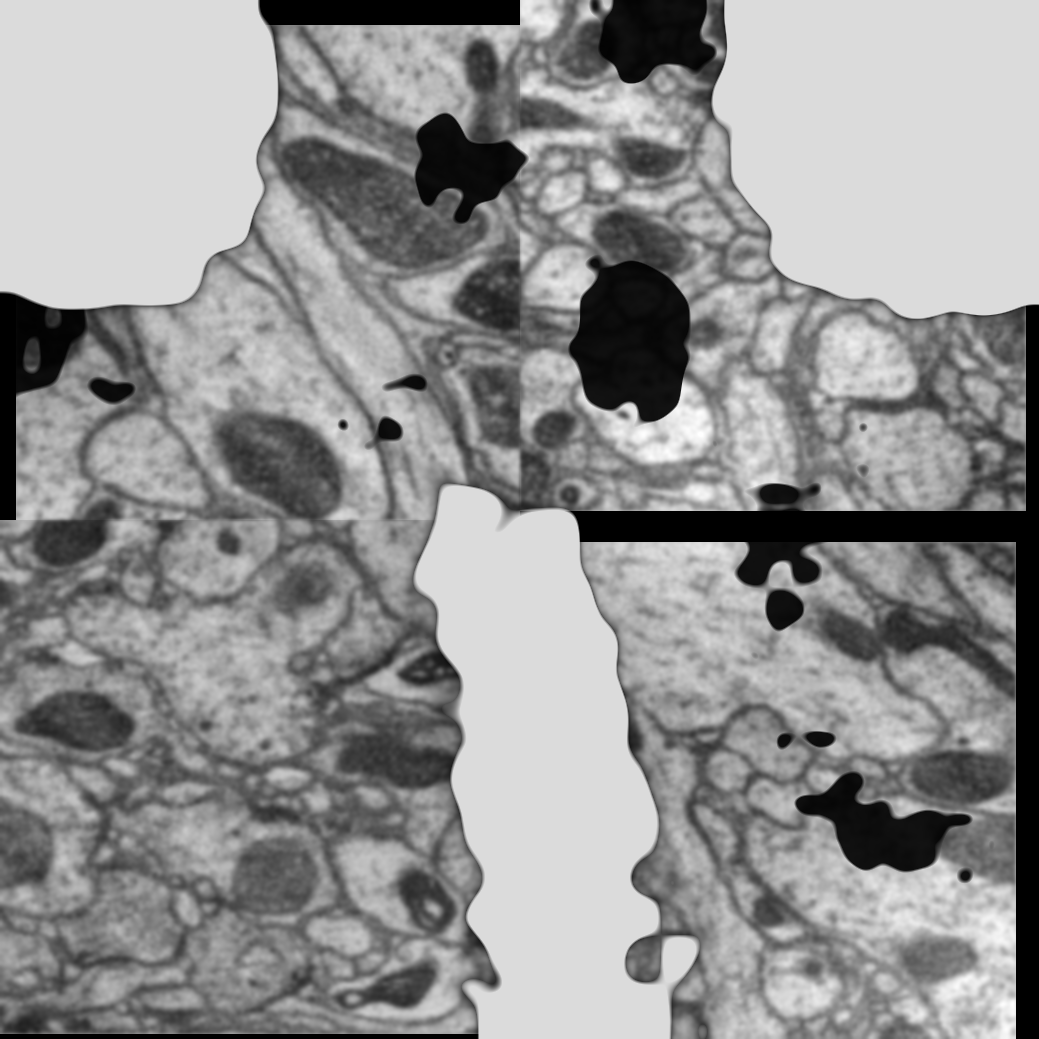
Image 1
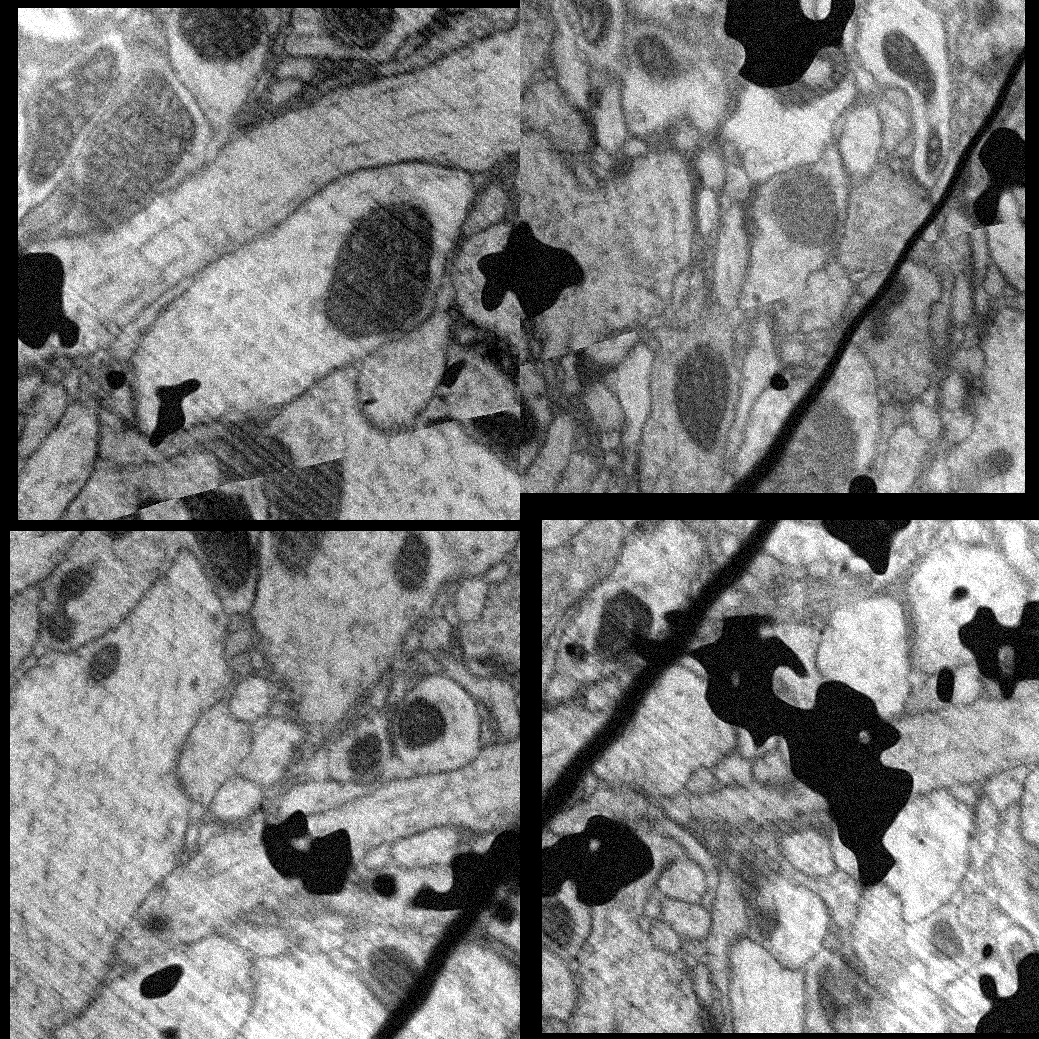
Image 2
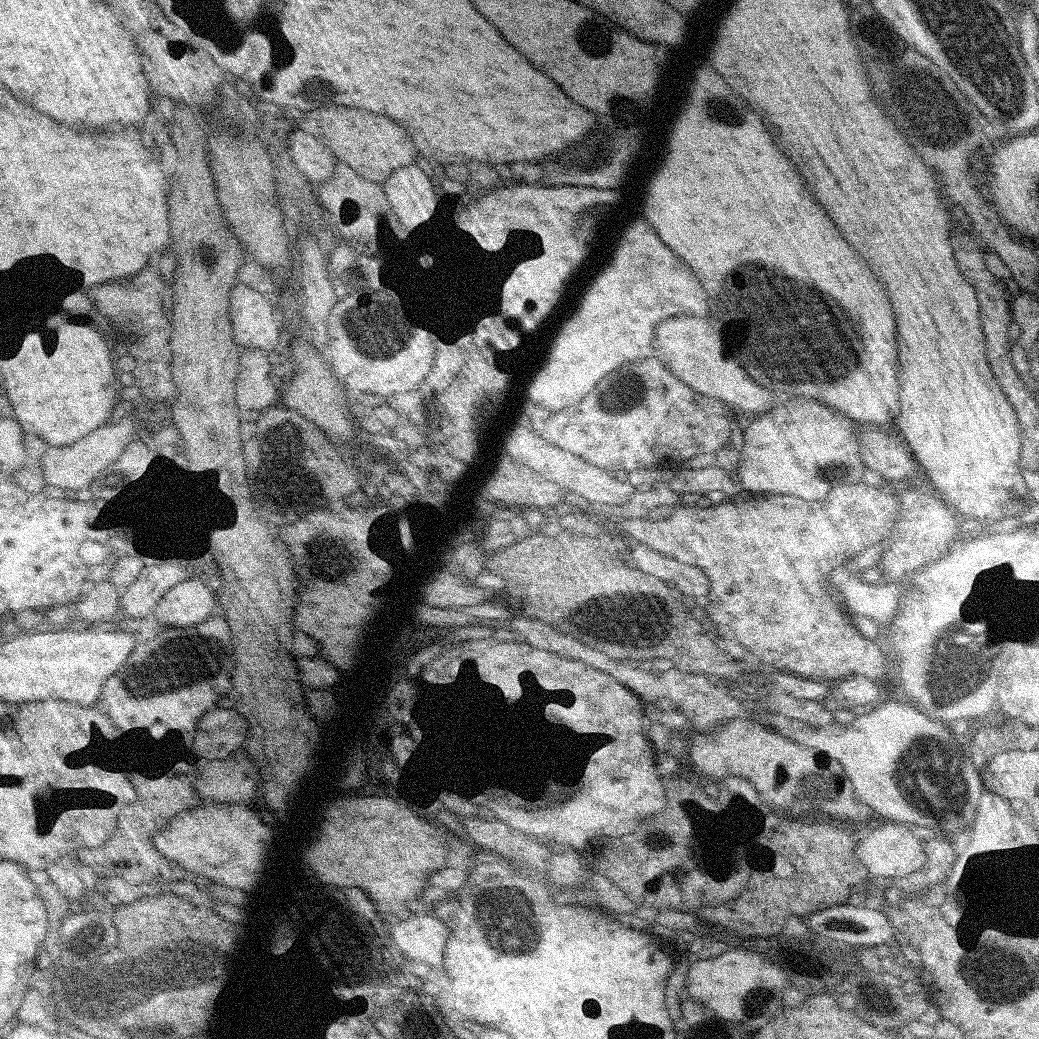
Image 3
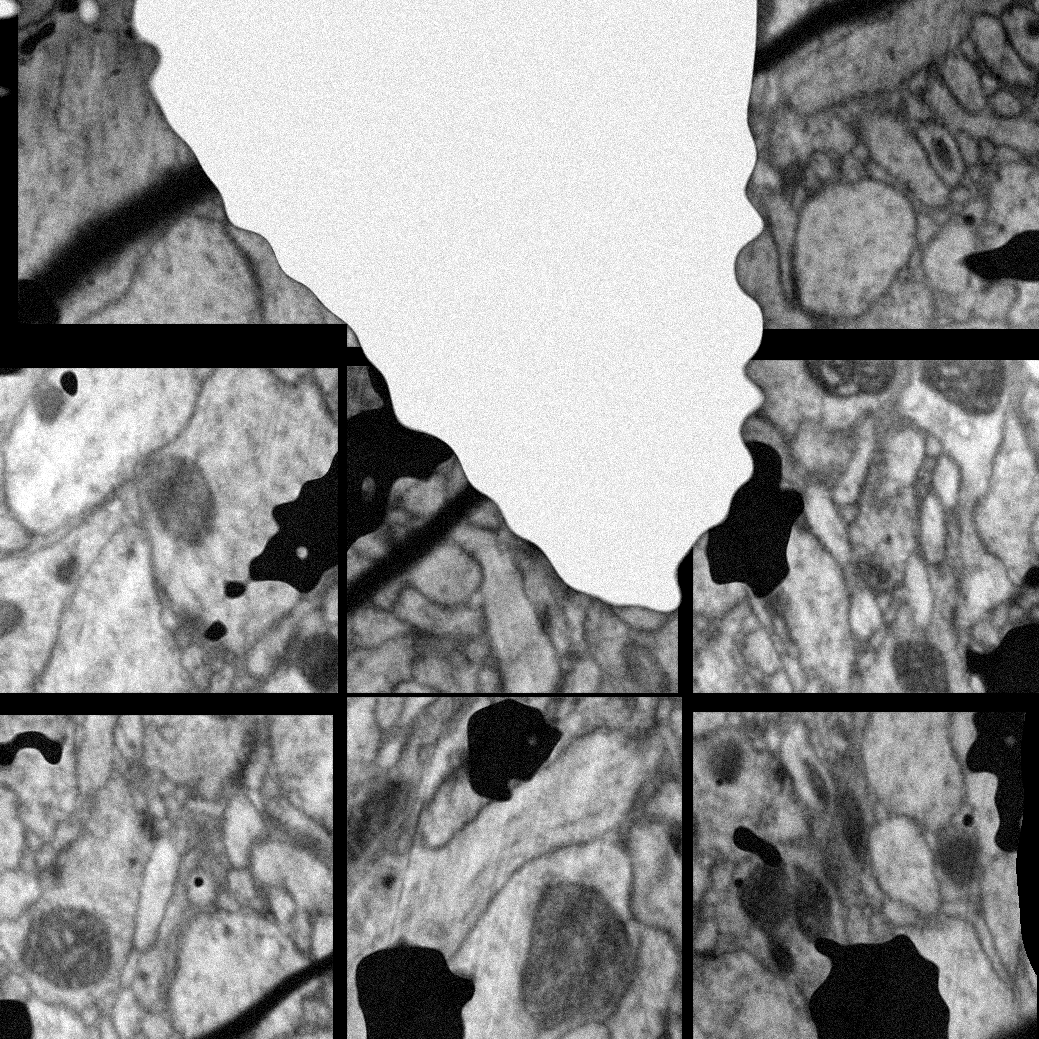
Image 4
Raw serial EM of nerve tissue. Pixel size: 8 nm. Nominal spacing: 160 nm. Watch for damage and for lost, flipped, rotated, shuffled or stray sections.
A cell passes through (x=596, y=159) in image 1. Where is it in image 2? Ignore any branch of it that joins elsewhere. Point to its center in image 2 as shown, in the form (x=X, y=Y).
(x=685, y=878)

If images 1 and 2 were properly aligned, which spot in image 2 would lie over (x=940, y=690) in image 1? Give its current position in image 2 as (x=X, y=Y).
(x=141, y=593)

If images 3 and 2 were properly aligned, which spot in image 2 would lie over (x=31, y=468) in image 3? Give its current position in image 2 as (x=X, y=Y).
(x=553, y=1010)

